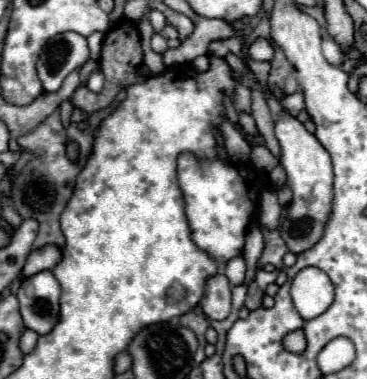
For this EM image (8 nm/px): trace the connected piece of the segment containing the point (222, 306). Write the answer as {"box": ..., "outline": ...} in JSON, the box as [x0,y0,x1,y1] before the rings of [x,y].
{"box":[202,274,232,320],"outline":[[[214,274],[206,280],[204,290],[204,302],[202,312],[208,316],[208,320],[224,320],[230,314],[232,308],[232,288],[224,274]]]}

